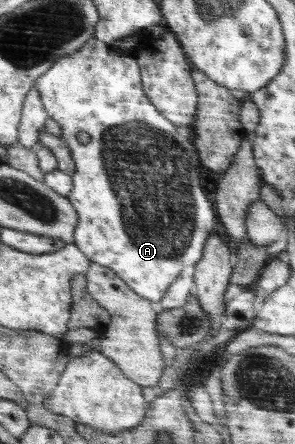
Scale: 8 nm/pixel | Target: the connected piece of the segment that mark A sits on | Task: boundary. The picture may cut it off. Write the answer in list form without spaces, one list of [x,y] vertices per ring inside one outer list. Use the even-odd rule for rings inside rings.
[[[94,37],[90,38],[86,45],[82,46],[77,52],[66,55],[62,54],[50,66],[50,69],[36,81],[42,105],[45,107],[49,117],[57,120],[60,124],[61,138],[69,144],[73,159],[76,161],[76,171],[71,175],[73,186],[67,195],[79,217],[74,232],[73,243],[81,248],[91,262],[110,268],[120,279],[125,280],[138,295],[145,296],[146,299],[149,299],[157,307],[161,299],[165,297],[170,284],[181,275],[182,270],[188,265],[195,265],[195,263],[201,261],[207,239],[210,238],[212,229],[216,225],[215,209],[212,209],[212,202],[208,201],[208,197],[204,195],[204,189],[200,185],[200,174],[204,170],[193,140],[182,137],[178,133],[178,127],[170,123],[157,110],[157,107],[150,103],[149,96],[145,94],[144,84],[141,82],[141,66],[137,59],[132,55],[121,55],[120,50],[110,43],[104,43]],[[80,132],[87,133],[90,136],[88,143],[78,141],[77,135]]]

